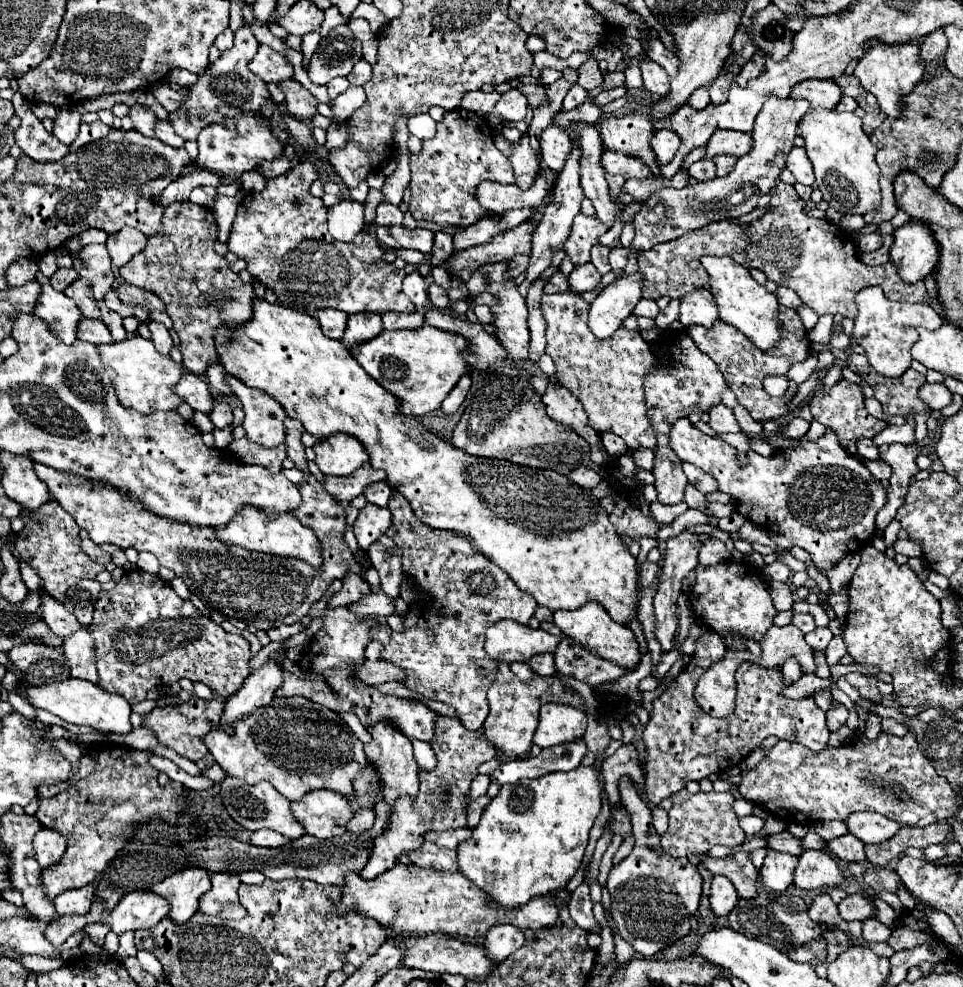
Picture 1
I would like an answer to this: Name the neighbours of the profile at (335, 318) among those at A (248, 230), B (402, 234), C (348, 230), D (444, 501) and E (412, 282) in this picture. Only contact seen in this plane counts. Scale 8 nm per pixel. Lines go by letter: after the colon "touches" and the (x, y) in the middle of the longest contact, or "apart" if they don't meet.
A: touches (331, 307)
B: apart
C: apart
D: touches (322, 330)
E: apart

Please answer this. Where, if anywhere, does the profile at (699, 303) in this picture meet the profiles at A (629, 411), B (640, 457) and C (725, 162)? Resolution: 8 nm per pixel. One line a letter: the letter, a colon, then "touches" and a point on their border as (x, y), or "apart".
A: apart
B: apart
C: apart

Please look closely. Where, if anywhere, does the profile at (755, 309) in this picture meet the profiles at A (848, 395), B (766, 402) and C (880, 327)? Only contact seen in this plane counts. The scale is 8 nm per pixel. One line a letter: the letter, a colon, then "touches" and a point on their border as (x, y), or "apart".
A: apart
B: touches (752, 340)
C: apart

